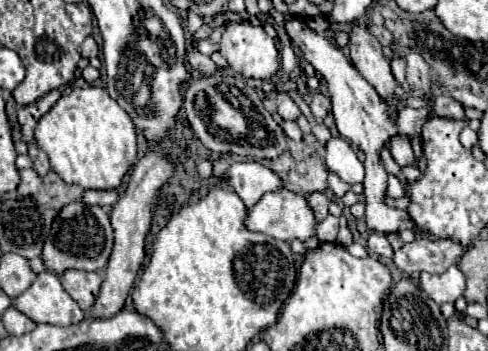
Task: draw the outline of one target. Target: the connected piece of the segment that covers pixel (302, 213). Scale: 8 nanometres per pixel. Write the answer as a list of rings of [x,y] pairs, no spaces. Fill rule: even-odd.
[[[280,188],[276,192],[268,192],[264,194],[264,198],[260,198],[260,202],[256,206],[252,206],[248,210],[248,216],[244,218],[244,226],[250,230],[250,232],[262,232],[262,234],[268,234],[276,240],[306,240],[314,234],[314,228],[316,228],[316,220],[314,220],[314,214],[310,210],[310,206],[306,204],[306,198],[300,196],[300,194],[294,194],[286,188]]]

